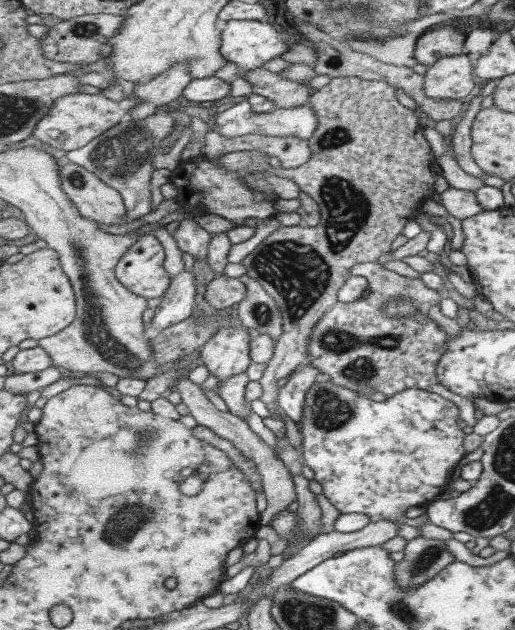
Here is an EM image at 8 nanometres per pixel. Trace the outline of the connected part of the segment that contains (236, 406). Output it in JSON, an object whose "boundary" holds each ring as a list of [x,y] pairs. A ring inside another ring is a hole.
{"boundary":[[[242,373],[242,375],[222,379],[216,387],[217,393],[227,402],[232,413],[242,415],[245,419],[248,413],[252,415],[251,408],[248,408],[252,401],[247,399],[247,387],[250,382],[250,375]]]}

